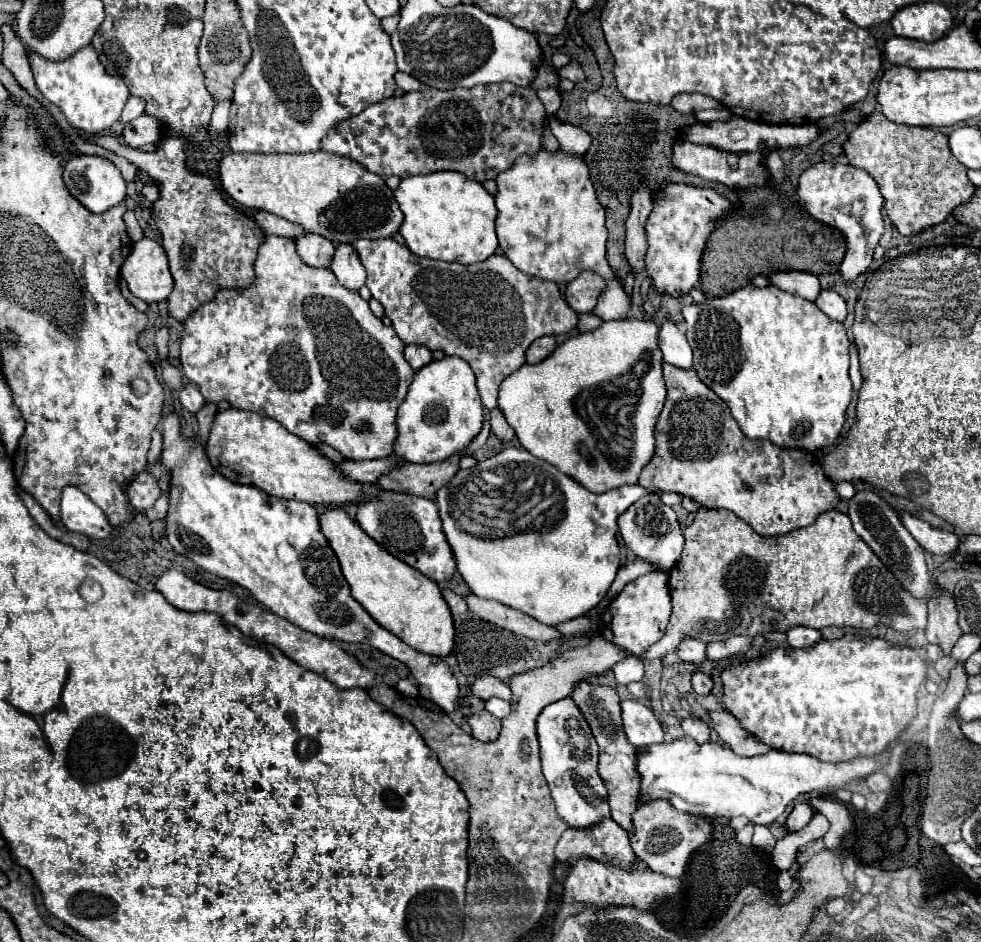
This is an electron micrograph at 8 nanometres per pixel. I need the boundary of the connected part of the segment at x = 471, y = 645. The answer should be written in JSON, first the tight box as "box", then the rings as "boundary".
{"box":[442,589,570,679],"boundary":[[[450,589],[442,591],[442,595],[444,595],[444,599],[452,611],[452,617],[454,617],[454,627],[456,627],[454,655],[460,663],[460,671],[468,677],[492,675],[498,679],[510,679],[512,675],[522,673],[526,669],[546,665],[554,655],[558,655],[560,645],[570,639],[570,637],[564,637],[556,643],[536,643],[536,641],[522,639],[520,635],[512,635],[510,631],[504,631],[504,629],[480,619],[478,615],[474,615],[462,595],[458,595]]]}

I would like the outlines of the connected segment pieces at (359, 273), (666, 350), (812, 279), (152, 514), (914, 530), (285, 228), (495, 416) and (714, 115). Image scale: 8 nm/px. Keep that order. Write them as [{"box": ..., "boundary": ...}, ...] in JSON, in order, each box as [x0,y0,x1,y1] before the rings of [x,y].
[{"box":[330,245,366,293],"boundary":[[[338,245],[336,247],[336,255],[332,259],[330,269],[338,277],[340,285],[344,285],[350,291],[358,293],[366,285],[366,269],[350,245]]]},{"box":[658,321,692,371],"boundary":[[[672,321],[662,323],[658,341],[660,341],[660,349],[664,353],[666,363],[686,369],[686,371],[692,369],[692,349],[690,349],[684,333],[676,327],[676,323],[672,323]]]},{"box":[768,271,820,301],"boundary":[[[778,271],[778,273],[772,273],[768,277],[770,285],[786,291],[786,293],[792,293],[792,295],[798,295],[798,297],[804,297],[808,301],[814,301],[818,295],[820,295],[820,283],[818,283],[818,277],[812,275],[812,273],[802,273],[802,271]]]},{"box":[146,493,168,521],"boundary":[[[164,493],[156,503],[154,503],[154,507],[152,509],[148,509],[146,511],[146,515],[148,515],[148,519],[150,521],[158,521],[158,519],[164,519],[166,517],[166,511],[168,511],[168,493]]]},{"box":[898,511,960,555],"boundary":[[[898,511],[900,513],[900,521],[902,525],[912,533],[912,537],[920,543],[920,547],[928,553],[934,555],[948,555],[952,551],[956,551],[956,543],[960,541],[956,533],[944,531],[944,529],[936,529],[932,525],[928,525],[926,521],[906,513],[906,511]]]},{"box":[254,211,306,237],"boundary":[[[258,211],[254,215],[254,219],[256,219],[256,223],[262,227],[262,231],[266,235],[282,235],[282,237],[306,235],[304,227],[298,227],[296,223],[288,223],[288,219],[282,219],[282,217],[266,213],[266,211]]]},{"box":[490,407,514,441],"boundary":[[[498,407],[490,411],[490,425],[492,425],[492,433],[496,433],[498,439],[502,439],[502,441],[512,441],[514,431],[512,431],[512,427],[508,425],[508,421],[504,419],[504,415],[502,415],[502,411],[500,411]]]},{"box":[694,109,730,123],"boundary":[[[724,109],[724,111],[698,111],[698,113],[694,113],[694,117],[696,117],[696,121],[704,121],[704,123],[724,121],[730,117],[730,111],[728,109]]]}]

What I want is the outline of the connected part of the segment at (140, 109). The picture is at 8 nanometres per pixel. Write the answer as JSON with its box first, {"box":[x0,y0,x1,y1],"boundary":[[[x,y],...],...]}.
{"box":[120,97,144,123],"boundary":[[[130,97],[122,109],[122,115],[120,115],[120,121],[122,123],[128,123],[132,119],[136,119],[140,113],[144,113],[144,99],[140,97]]]}

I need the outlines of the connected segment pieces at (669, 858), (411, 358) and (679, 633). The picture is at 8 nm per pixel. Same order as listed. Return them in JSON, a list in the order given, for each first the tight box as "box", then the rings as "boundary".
[{"box":[630,799,712,877],"boundary":[[[654,799],[654,801],[642,803],[632,815],[632,821],[634,821],[634,833],[630,835],[632,851],[652,871],[660,871],[670,877],[682,877],[686,861],[690,857],[688,853],[694,853],[712,837],[712,825],[706,817],[676,811],[676,807],[668,803],[668,799]]]},{"box":[404,345,432,371],"boundary":[[[408,345],[404,355],[406,355],[406,361],[412,365],[414,371],[422,369],[428,361],[432,361],[432,351],[424,345]]]},{"box":[640,507,928,659],"boundary":[[[700,507],[692,525],[688,525],[684,529],[684,537],[686,537],[686,545],[684,545],[684,551],[682,551],[682,557],[678,561],[678,567],[674,567],[670,571],[670,579],[668,579],[668,589],[670,589],[670,597],[672,597],[672,617],[670,617],[670,623],[666,627],[666,633],[664,637],[660,639],[660,643],[654,643],[646,653],[640,655],[640,659],[662,659],[664,655],[672,655],[672,653],[678,653],[678,645],[684,637],[690,637],[690,639],[698,639],[698,641],[704,641],[704,643],[714,643],[714,641],[724,641],[728,637],[734,637],[734,635],[748,635],[748,637],[756,637],[756,635],[766,635],[770,631],[780,631],[780,633],[786,633],[788,629],[792,627],[812,627],[812,629],[824,629],[824,627],[858,627],[858,629],[870,629],[874,625],[880,625],[880,623],[886,623],[888,627],[894,627],[898,631],[912,631],[912,629],[926,629],[926,623],[928,623],[928,611],[926,611],[926,603],[924,601],[918,601],[914,599],[912,595],[908,595],[908,591],[904,591],[896,579],[892,577],[892,573],[880,563],[880,559],[870,551],[870,547],[856,535],[856,531],[852,529],[852,521],[848,515],[832,509],[832,511],[826,511],[822,513],[812,525],[808,527],[802,527],[802,529],[796,529],[796,531],[790,531],[786,535],[778,535],[778,537],[762,537],[758,535],[748,523],[744,523],[742,519],[738,519],[732,511],[726,511],[726,509],[706,509],[706,507]]]}]

